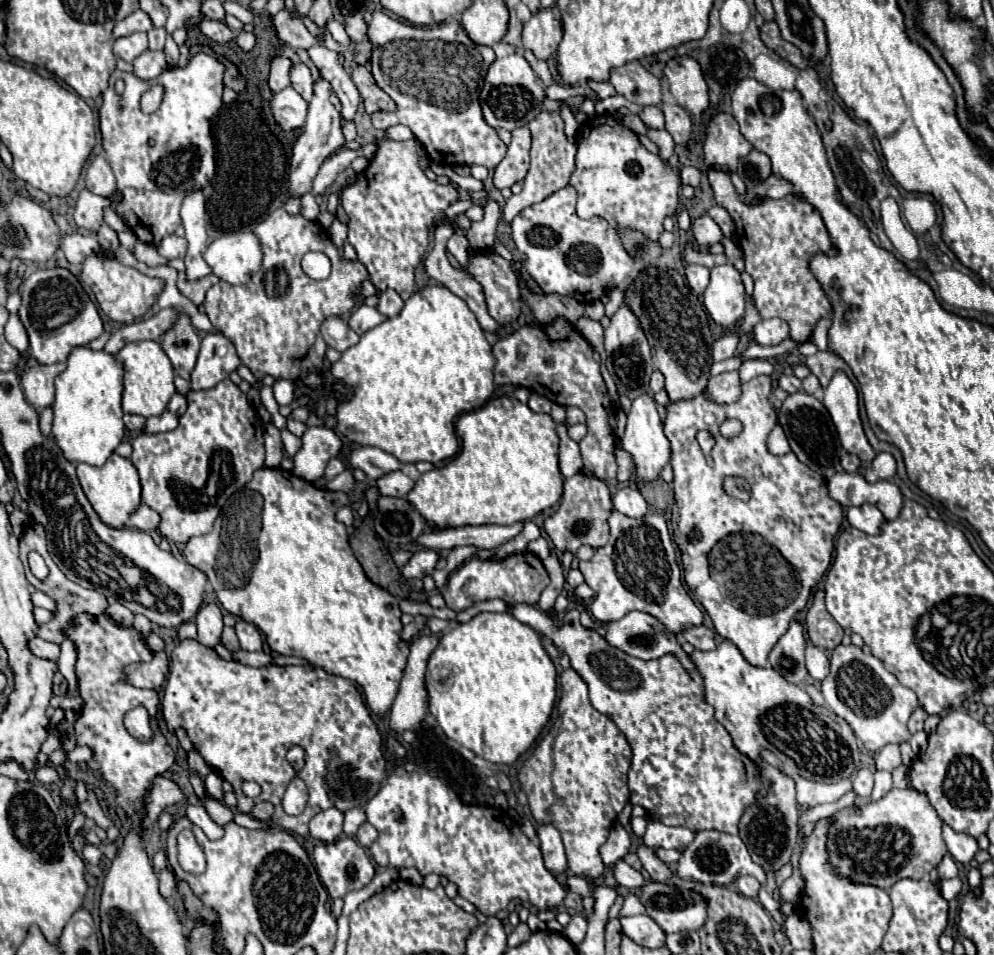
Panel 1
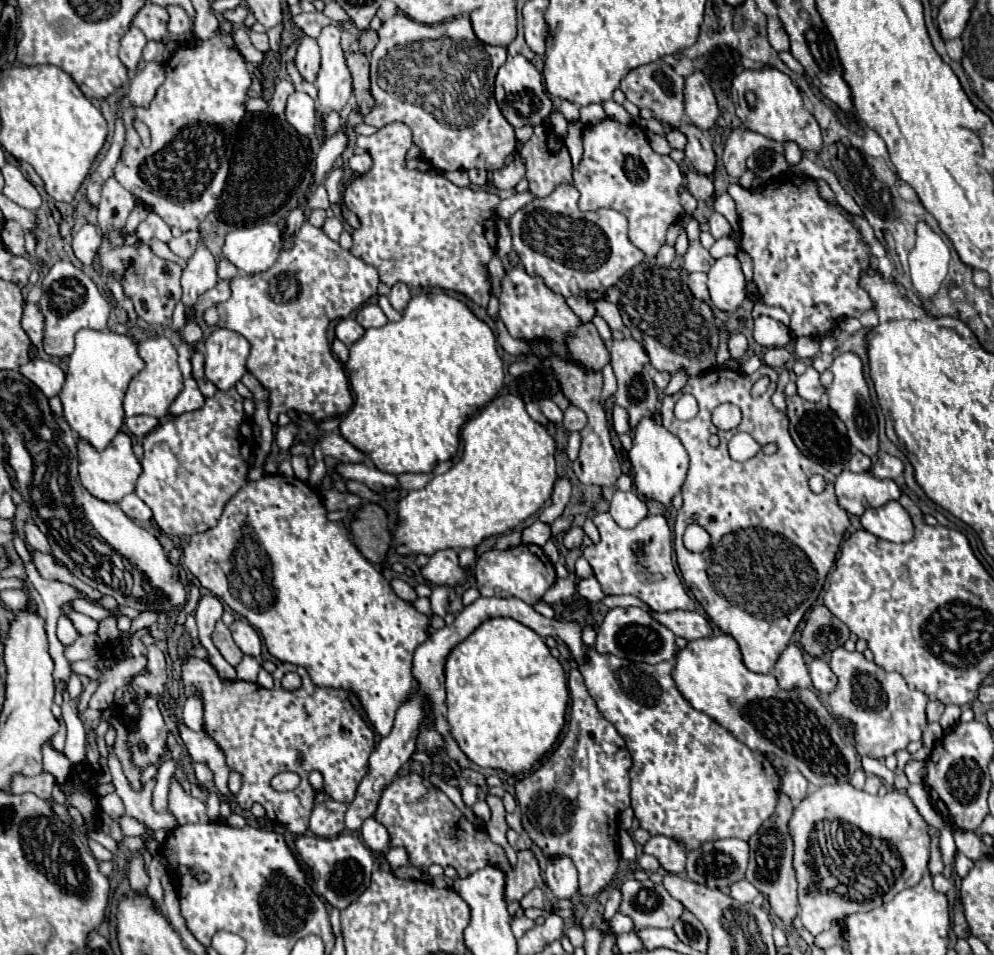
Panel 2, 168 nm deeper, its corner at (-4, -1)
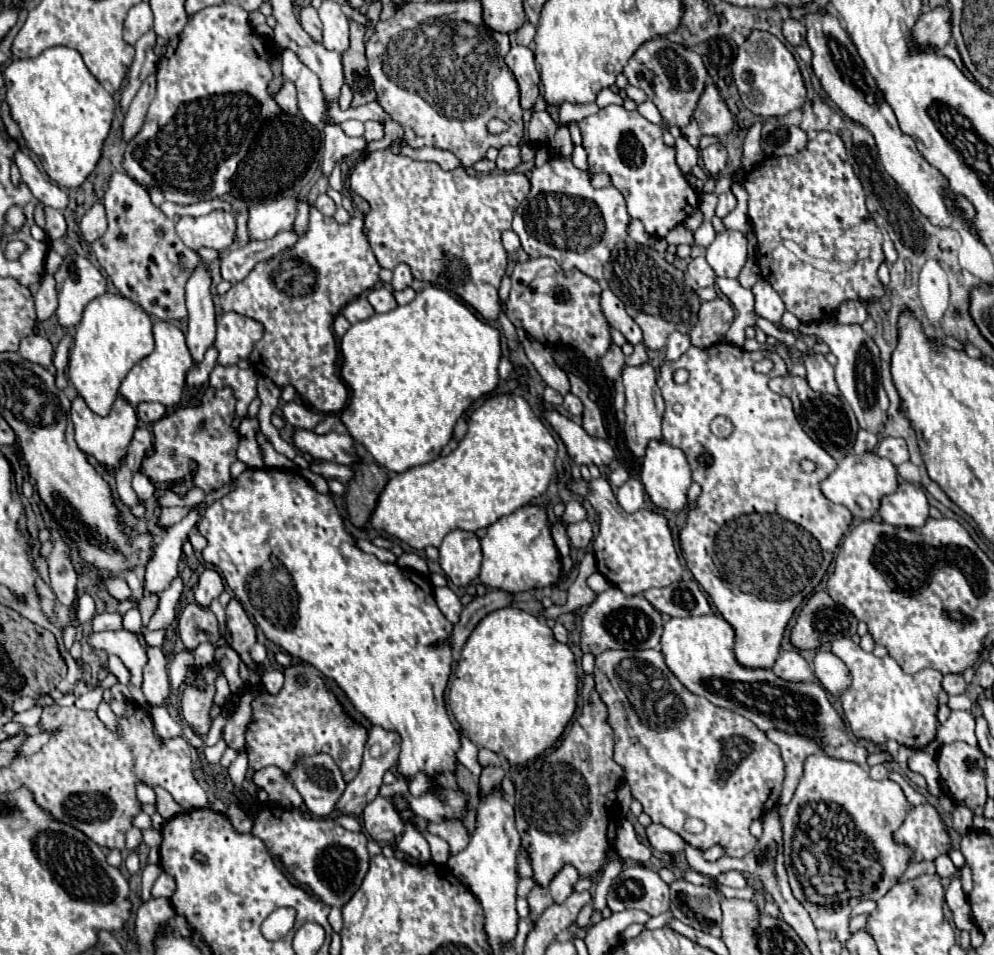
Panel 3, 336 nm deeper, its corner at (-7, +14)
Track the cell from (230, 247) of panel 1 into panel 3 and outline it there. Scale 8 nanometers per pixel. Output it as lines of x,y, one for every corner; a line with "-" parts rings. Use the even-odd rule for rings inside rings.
275,197
269,201
250,201
249,235
251,239
271,239
293,227
297,215
297,197

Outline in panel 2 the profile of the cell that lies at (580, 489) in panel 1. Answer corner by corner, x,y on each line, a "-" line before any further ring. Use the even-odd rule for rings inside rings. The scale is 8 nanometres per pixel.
570,526
570,528
566,530
564,538
562,538
562,544
564,544
568,550
572,550
572,548
578,548
584,536
586,536
586,534
584,534
582,526

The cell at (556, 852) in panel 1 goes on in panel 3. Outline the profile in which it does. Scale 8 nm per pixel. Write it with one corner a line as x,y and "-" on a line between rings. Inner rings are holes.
565,865
565,867
555,875
555,879
553,879
551,885
549,885
549,893
551,893
553,901
555,901
555,903
563,903
563,901
571,895
573,885
577,883
577,879
579,879
577,869
575,869
573,865

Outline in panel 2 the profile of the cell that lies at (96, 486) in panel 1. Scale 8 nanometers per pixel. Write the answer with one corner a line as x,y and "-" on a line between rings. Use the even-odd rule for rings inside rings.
118,432
112,444
104,452
96,452
86,440
80,440
78,458
80,458
80,480
84,488
98,500
104,500
110,504
118,504
126,494
132,494
136,488
136,480
142,474
142,466
132,452
130,436
126,436
124,432

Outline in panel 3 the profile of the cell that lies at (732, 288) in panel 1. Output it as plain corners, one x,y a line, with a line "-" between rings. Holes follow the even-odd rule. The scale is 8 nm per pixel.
741,231
717,233
715,241
707,247
707,263
719,277
735,279
747,259
747,239

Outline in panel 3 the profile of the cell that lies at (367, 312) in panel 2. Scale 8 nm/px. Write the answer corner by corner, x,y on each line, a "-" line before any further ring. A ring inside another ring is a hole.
377,287
377,289
371,289
369,295
367,295
367,301
373,305
373,309
377,313
385,313
385,311
391,311
397,307
397,301
393,297
393,291
385,289
385,287

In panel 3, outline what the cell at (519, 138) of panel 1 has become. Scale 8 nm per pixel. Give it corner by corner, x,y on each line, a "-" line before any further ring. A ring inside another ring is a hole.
505,145
499,149
499,157
497,157
497,169
499,171
513,171
519,163
521,163
519,147

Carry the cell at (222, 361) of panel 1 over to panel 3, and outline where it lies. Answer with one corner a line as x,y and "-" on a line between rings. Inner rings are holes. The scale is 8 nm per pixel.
223,313
217,321
215,347
221,365
235,365
247,359
253,345
263,337
263,325
239,313

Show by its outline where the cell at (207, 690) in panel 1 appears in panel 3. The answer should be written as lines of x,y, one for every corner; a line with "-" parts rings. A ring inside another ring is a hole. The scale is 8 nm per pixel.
307,663
291,665
283,673
285,673
285,685
279,691
279,695
269,695
263,689
263,685
251,689
255,693
255,701
253,701
253,721
249,723
249,729
245,733
249,755
247,779
251,779
255,771
267,765
277,765
287,775
293,769
295,757
299,757
299,753
307,755
329,753
341,767
343,777
351,781
361,767
367,731
359,723
349,719
349,715
335,699
335,695
327,691
321,673
315,667
-
299,677
305,679
303,685
299,683

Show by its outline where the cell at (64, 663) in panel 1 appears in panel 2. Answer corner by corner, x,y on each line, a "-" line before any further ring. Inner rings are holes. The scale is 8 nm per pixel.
60,616
60,618
58,618
58,640
60,640
64,646
68,646
68,644
72,644
76,638
78,638
78,632
76,632
76,628
72,626
72,622
70,622
66,616

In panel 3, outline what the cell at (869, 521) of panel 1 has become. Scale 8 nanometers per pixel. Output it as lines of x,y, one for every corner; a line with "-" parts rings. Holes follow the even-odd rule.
903,481
895,493
883,497
879,515
885,523
895,527
923,527
929,517
925,491
915,483

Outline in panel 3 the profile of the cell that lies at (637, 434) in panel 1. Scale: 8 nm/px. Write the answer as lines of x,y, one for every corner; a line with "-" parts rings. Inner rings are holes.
651,441
647,455
645,455
641,481
643,481
643,487
645,487
651,503
657,505
659,509
679,513
687,507
687,491
689,491
689,485
691,485
691,469
687,465
687,459
683,457
683,451
667,445
665,441

